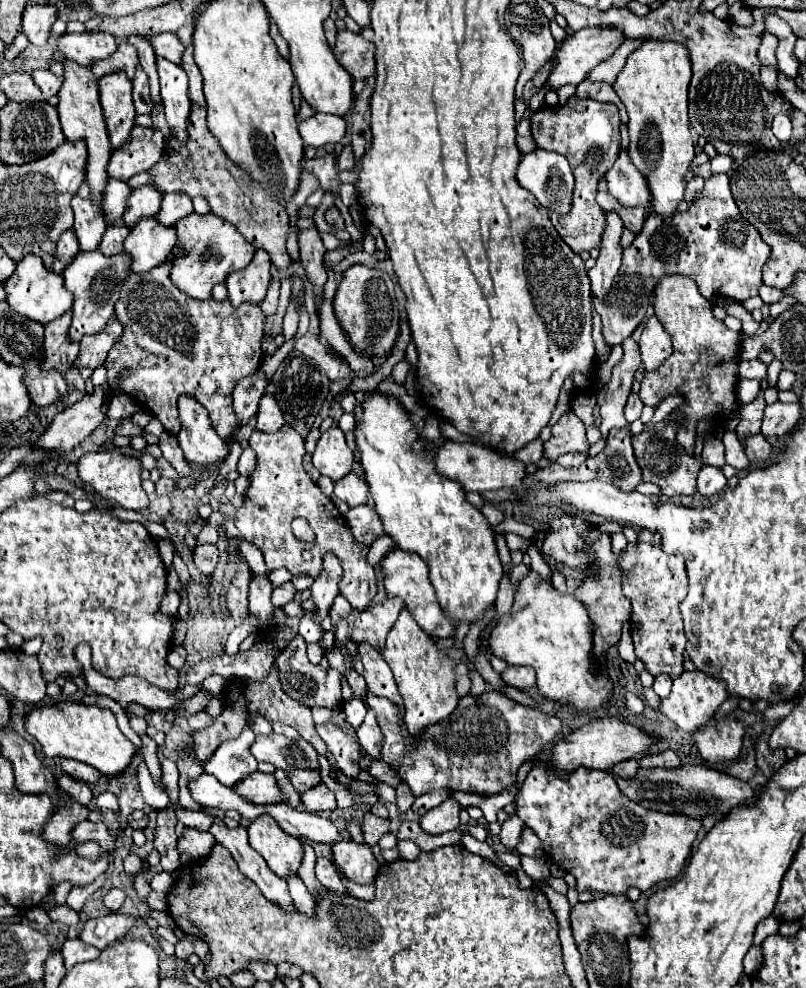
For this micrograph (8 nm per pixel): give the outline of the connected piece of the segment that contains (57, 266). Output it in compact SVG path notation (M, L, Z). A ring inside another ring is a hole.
M67 230L63 234L63 238L59 238L59 246L57 246L57 252L55 252L55 262L51 266L51 270L55 274L61 274L65 270L65 266L79 254L79 242L73 234L73 230Z

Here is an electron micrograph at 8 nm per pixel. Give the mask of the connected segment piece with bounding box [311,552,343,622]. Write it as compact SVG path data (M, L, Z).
M327 552L323 556L321 574L315 578L315 582L311 586L313 600L315 600L315 606L317 606L315 622L321 622L329 614L329 608L331 608L335 596L339 594L339 582L341 582L341 578L343 578L341 560L333 552Z

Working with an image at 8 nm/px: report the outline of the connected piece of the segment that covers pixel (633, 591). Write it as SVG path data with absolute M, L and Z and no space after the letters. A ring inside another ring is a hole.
M651 530L639 532L639 542L629 544L619 558L619 566L625 570L625 594L631 598L631 636L635 654L645 662L645 668L653 674L669 674L677 678L683 672L685 630L679 602L687 592L687 566L681 554L665 554L661 536Z

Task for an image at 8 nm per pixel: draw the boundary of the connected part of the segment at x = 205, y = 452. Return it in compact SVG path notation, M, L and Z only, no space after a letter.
M181 394L177 400L181 430L175 434L189 464L213 466L227 456L227 442L211 426L209 412L193 396Z

